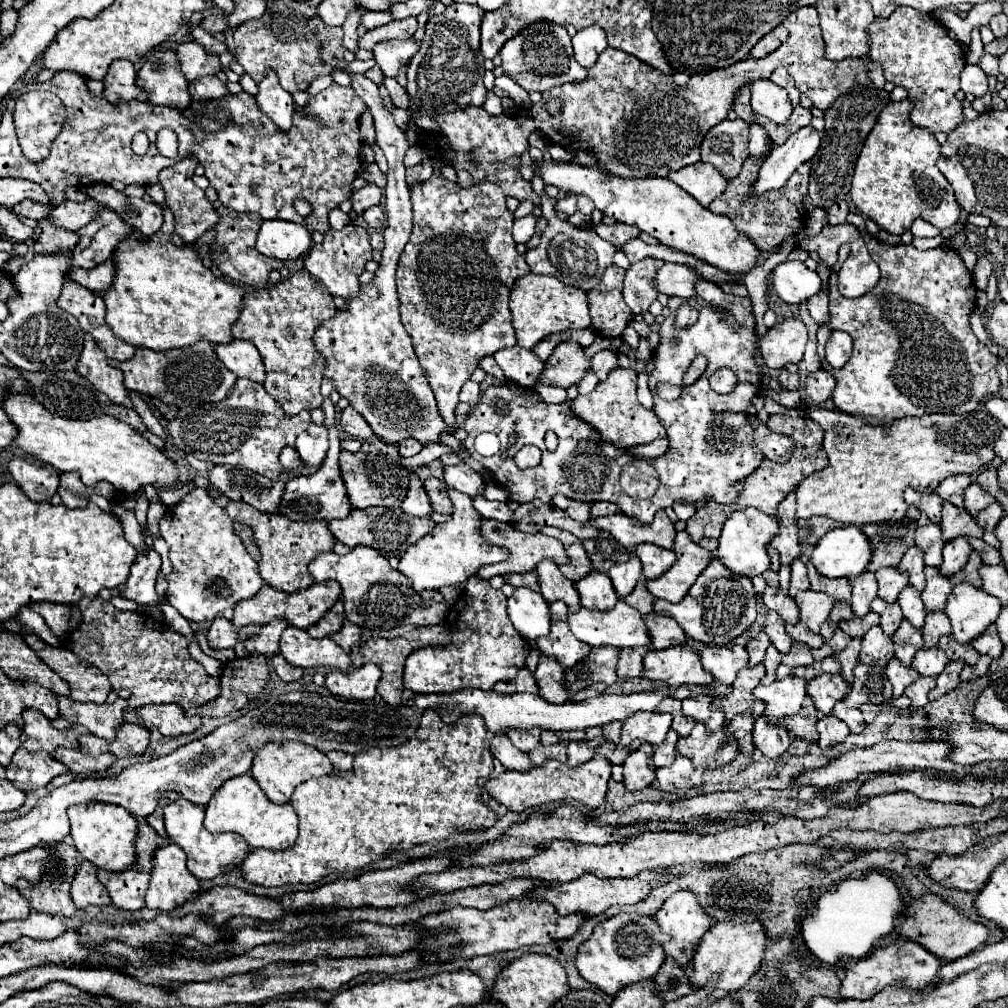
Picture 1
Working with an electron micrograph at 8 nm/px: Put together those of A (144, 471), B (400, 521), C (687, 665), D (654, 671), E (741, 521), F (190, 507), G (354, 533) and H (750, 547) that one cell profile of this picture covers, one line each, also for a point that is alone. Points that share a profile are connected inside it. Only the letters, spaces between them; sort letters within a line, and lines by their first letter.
A
B G
C D
E H
F

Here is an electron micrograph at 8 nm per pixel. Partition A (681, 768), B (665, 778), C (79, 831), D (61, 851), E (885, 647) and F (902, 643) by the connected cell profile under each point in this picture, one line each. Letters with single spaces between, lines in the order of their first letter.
A B
C
D
E
F

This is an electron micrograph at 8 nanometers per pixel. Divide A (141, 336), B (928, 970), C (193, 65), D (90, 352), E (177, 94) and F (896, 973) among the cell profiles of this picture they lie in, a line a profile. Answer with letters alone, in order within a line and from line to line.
A
B F
C
D
E

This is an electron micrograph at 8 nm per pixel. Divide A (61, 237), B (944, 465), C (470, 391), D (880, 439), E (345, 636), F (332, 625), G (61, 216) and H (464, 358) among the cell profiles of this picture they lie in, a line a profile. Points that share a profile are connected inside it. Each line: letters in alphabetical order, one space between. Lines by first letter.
A
B D
C
E
F
G
H

